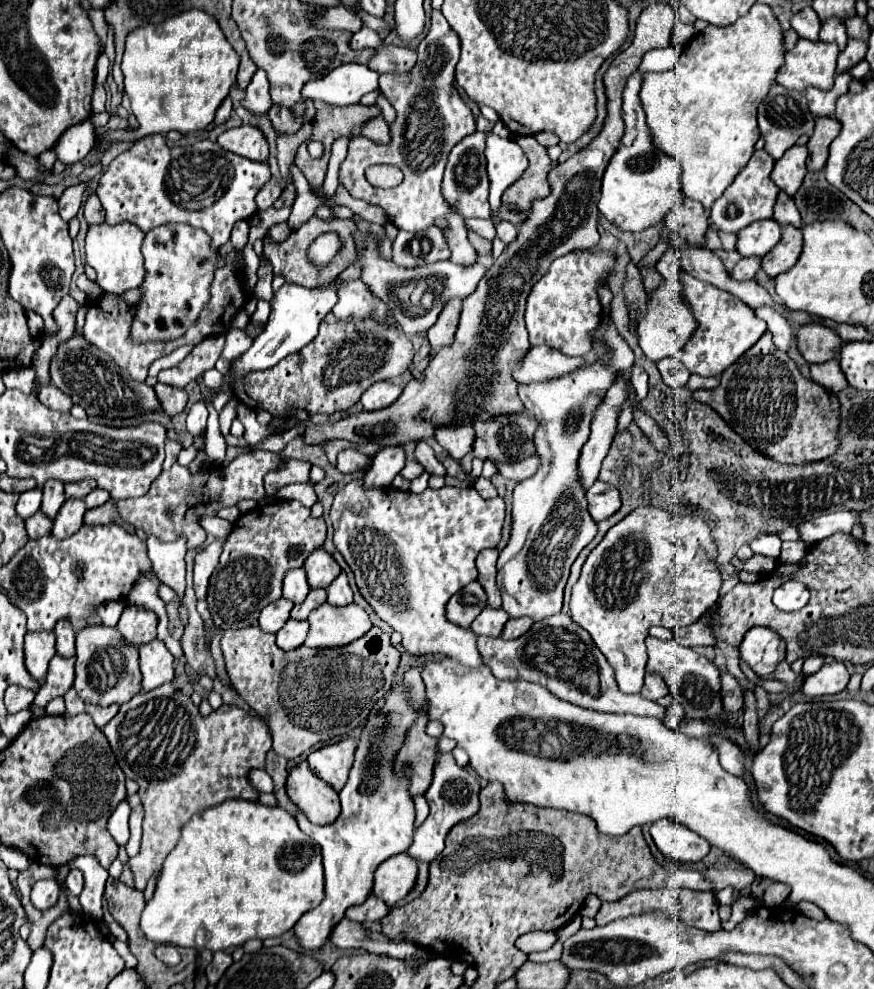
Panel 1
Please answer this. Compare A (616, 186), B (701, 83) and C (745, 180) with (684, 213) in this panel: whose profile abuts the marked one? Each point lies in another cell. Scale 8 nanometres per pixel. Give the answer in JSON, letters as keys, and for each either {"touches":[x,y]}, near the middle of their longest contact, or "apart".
{"A":{"touches":[673,209]},"B":{"touches":[697,200]},"C":{"touches":[708,218]}}

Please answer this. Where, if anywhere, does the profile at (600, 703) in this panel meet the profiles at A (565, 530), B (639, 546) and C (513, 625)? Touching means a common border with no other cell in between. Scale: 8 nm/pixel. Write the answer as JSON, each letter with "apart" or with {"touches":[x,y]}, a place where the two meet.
{"A":{"touches":[547,616]},"B":{"touches":[603,656]},"C":{"touches":[518,636]}}

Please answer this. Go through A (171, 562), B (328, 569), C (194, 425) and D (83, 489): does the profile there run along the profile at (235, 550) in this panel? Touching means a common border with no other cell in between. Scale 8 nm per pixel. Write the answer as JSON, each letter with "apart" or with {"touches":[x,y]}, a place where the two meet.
{"A":"apart","B":{"touches":[309,555]},"C":"apart","D":"apart"}

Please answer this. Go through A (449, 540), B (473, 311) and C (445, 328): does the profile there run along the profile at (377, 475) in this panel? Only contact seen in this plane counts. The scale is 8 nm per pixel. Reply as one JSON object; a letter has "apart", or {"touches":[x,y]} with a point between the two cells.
{"A":{"touches":[372,488]},"B":{"touches":[391,445]},"C":"apart"}

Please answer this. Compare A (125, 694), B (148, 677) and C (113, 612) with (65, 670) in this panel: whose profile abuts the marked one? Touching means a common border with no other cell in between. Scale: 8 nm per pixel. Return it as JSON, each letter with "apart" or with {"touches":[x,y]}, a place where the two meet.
{"A":{"touches":[74,672]},"B":"apart","C":"apart"}

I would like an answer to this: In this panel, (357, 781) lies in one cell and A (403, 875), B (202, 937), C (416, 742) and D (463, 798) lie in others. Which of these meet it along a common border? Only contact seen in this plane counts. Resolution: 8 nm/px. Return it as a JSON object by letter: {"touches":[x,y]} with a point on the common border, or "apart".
{"A":{"touches":[379,864]},"B":{"touches":[322,867]},"C":{"touches":[406,760]},"D":{"touches":[412,840]}}

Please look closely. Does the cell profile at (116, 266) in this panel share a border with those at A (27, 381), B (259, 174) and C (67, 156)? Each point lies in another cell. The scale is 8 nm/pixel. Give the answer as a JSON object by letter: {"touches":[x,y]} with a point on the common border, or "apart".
{"A":"apart","B":{"touches":[126,221]},"C":"apart"}

